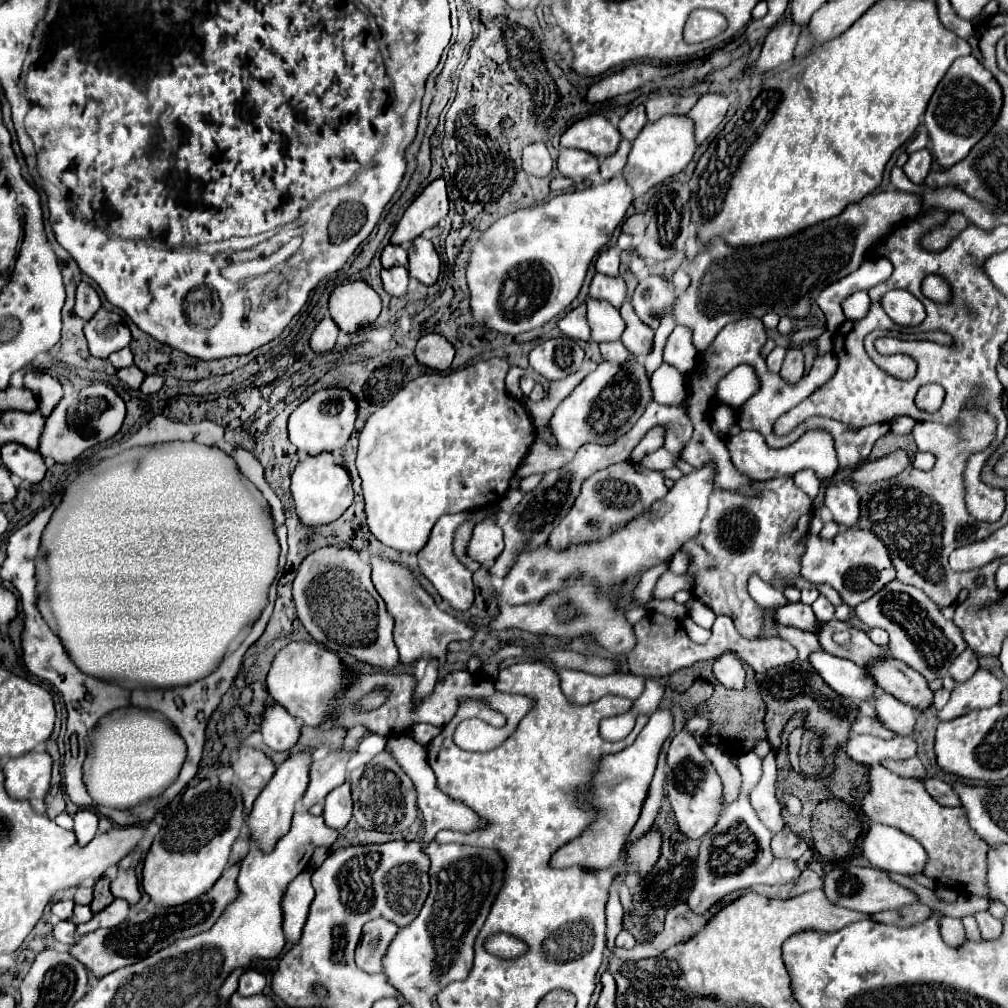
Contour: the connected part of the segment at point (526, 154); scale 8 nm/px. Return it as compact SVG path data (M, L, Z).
M543 142L529 144L523 150L523 170L533 176L549 176L553 168L553 160L549 156L549 150Z

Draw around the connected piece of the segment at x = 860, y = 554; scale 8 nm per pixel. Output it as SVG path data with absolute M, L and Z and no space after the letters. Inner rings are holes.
M847 528L831 540L809 534L805 544L807 550L801 558L801 576L809 582L831 584L841 594L843 602L851 608L869 600L873 594L877 594L883 588L883 584L895 580L895 568L891 564L889 550L871 530Z

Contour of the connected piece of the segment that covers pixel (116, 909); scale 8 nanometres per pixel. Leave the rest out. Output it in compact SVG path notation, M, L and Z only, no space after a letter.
M113 900L103 912L99 912L99 914L95 914L93 918L91 918L91 922L87 922L87 924L79 924L77 926L77 932L83 936L83 934L89 934L89 932L93 932L93 930L97 930L97 928L113 928L113 926L117 926L117 924L121 924L125 918L127 918L127 914L129 914L129 904L125 902L125 900Z

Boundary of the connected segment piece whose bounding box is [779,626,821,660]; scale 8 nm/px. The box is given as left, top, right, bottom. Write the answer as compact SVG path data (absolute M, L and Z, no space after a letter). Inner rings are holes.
M779 626L779 634L781 634L781 638L785 638L789 644L793 644L797 648L799 660L807 660L809 654L821 650L821 645L813 633L799 632L797 628Z

